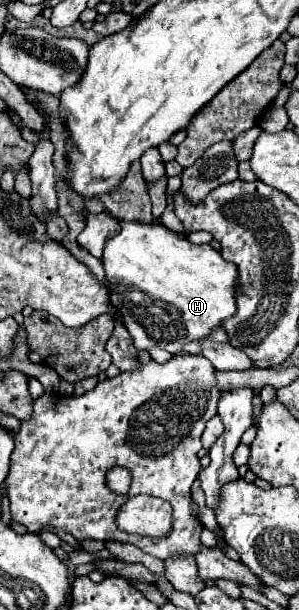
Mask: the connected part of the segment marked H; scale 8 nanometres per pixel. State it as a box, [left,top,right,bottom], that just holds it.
[103,221,237,355]

